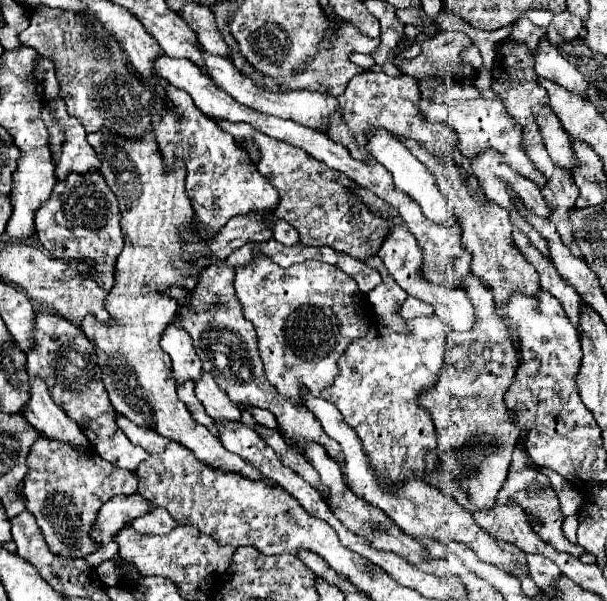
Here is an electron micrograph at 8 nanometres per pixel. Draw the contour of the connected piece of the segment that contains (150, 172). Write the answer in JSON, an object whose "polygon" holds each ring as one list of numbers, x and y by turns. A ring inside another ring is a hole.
{"polygon":[[100,129,98,133,88,135,88,143,94,147,102,163,100,171,104,173,110,189,118,195,122,211,120,225,124,233,124,249,116,261,116,283,106,297,106,309,118,323,106,325,90,317,82,323,82,331,98,347,98,365,102,367,104,387,114,409,124,417,130,417,136,425,148,425,156,433,188,447,198,461,214,469,232,471,252,481,266,481,276,487,276,481,262,477,250,461,244,461,244,457,224,449,216,435,194,421,186,405,176,397,176,385,170,377,172,363,168,363,168,355,160,347,160,335,178,310,177,301,163,296,161,292,172,286,192,291,198,283,199,272,206,264,224,261,234,249,248,241,268,241,272,233,264,225,266,217,252,213,230,219,218,233,214,233,214,237,206,235,208,255,184,261,182,255,186,245,180,237,180,227,196,231,206,229,206,225,194,225,194,211,190,209,190,199,184,193,184,161,176,159,172,169,168,169,152,129,146,129,138,139,118,137,108,129]]}

